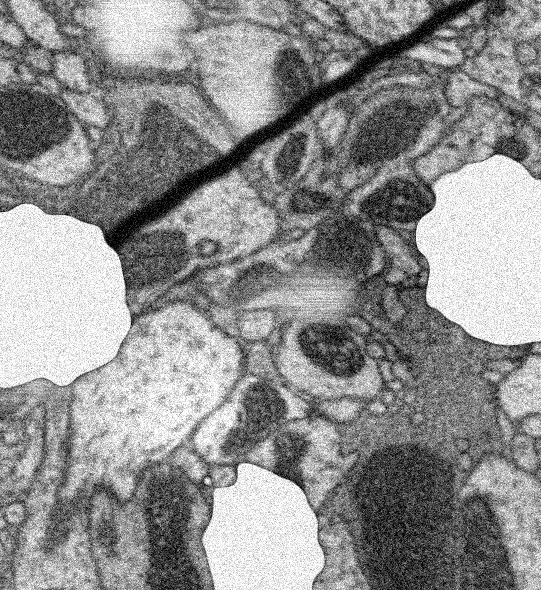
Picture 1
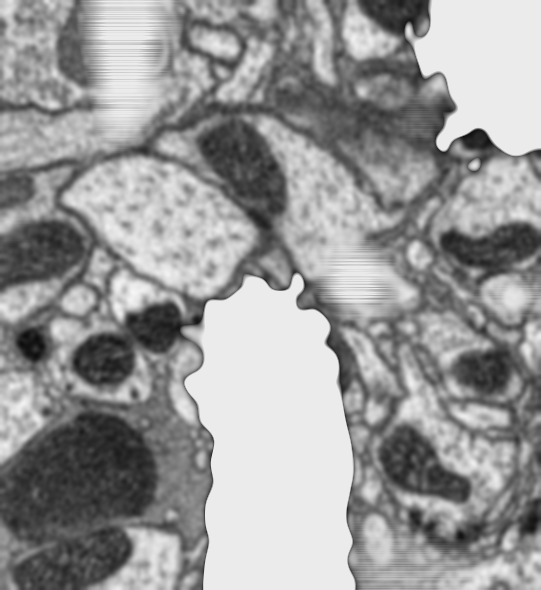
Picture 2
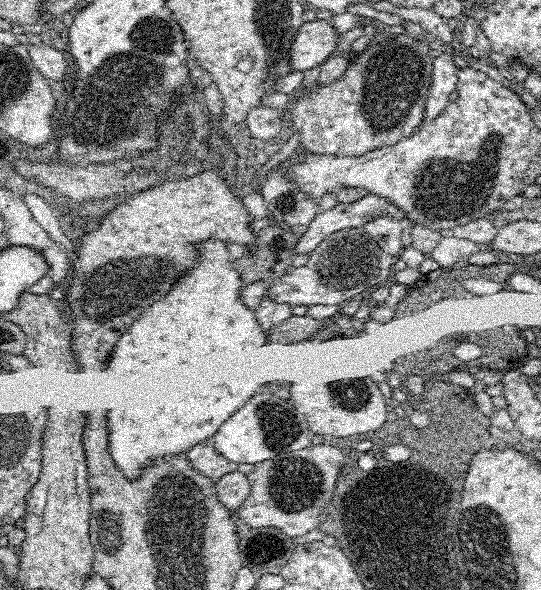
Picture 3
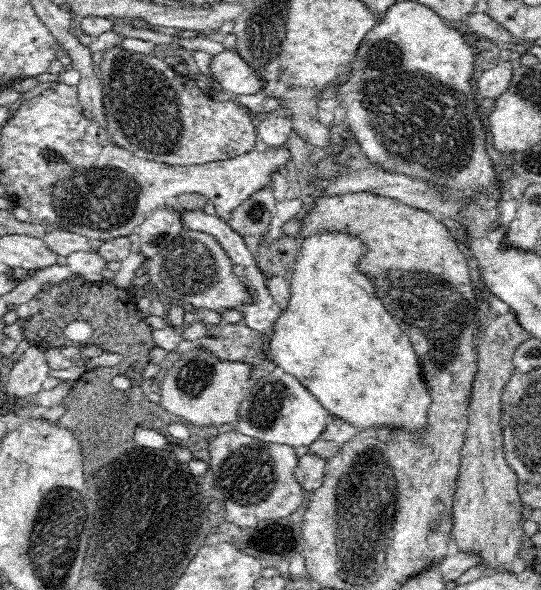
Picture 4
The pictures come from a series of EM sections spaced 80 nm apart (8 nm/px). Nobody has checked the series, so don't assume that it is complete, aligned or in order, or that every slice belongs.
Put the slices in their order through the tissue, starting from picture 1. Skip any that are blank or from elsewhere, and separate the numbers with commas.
1, 2, 3, 4

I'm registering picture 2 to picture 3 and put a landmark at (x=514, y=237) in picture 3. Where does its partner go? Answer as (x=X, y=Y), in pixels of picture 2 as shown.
(x=373, y=523)

